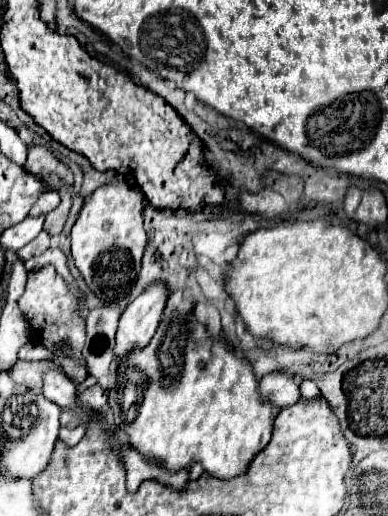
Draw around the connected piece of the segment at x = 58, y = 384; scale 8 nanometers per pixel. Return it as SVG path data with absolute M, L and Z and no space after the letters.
M48 370L42 378L42 394L46 400L62 408L76 408L76 386L60 370Z

